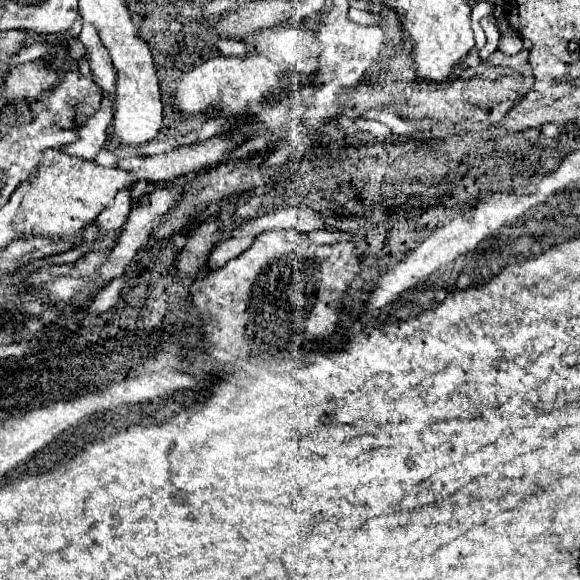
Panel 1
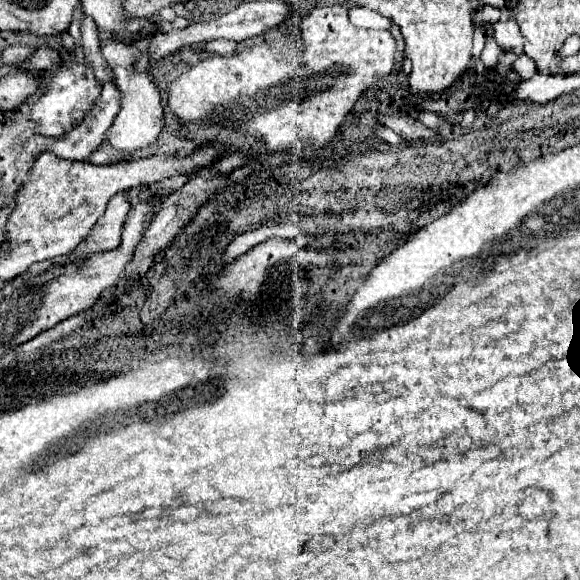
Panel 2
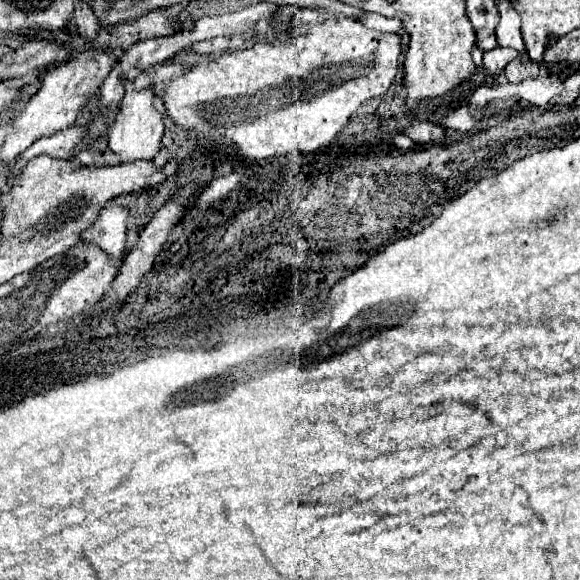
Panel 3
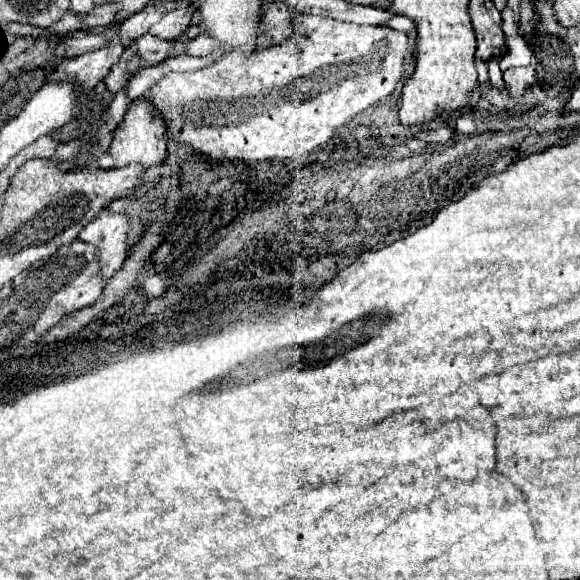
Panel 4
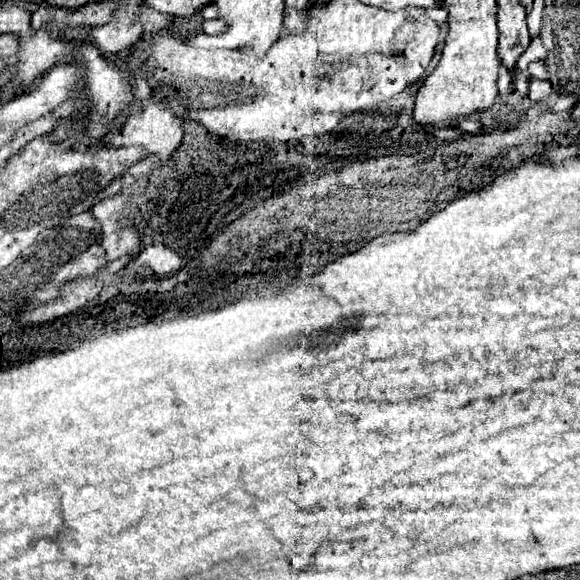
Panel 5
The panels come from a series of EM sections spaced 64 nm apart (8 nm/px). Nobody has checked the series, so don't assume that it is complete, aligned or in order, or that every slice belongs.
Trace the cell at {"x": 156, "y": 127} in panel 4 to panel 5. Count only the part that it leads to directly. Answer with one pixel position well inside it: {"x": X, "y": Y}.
{"x": 157, "y": 131}

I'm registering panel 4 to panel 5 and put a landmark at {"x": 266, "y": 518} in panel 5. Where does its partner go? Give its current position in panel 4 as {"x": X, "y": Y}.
{"x": 268, "y": 536}

